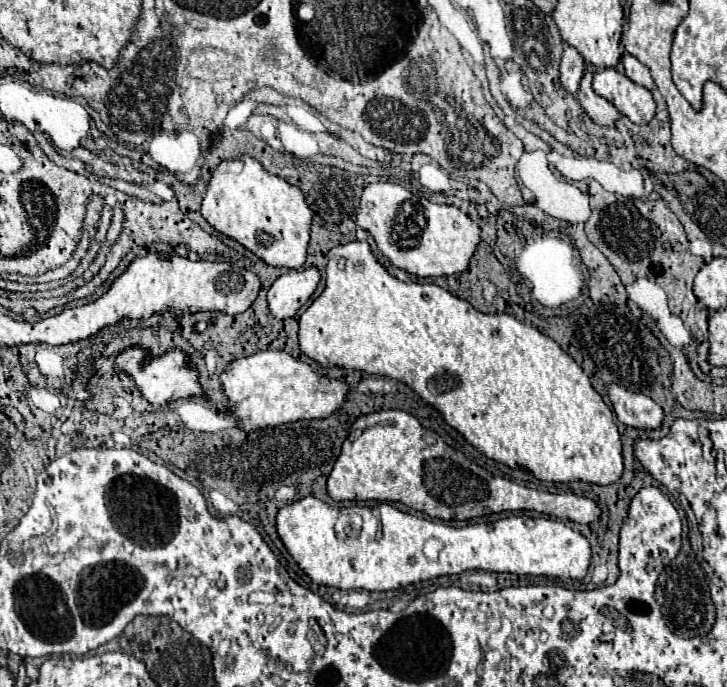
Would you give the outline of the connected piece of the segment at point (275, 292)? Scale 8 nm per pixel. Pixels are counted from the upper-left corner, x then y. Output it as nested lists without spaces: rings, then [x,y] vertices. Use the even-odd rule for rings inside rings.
[[[317,268],[289,270],[287,274],[279,276],[267,292],[271,314],[277,320],[291,318],[311,298],[319,284],[319,278],[321,276]]]

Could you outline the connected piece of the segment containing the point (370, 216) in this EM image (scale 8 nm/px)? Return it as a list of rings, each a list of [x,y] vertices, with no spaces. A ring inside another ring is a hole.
[[[391,182],[369,184],[363,190],[357,226],[373,236],[377,248],[391,260],[391,264],[419,278],[465,272],[481,234],[481,228],[459,208],[433,204],[427,198],[415,196],[403,186]]]

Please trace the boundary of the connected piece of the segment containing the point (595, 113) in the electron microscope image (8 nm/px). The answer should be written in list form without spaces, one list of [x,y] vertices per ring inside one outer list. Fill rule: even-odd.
[[[587,72],[581,80],[581,88],[577,94],[577,100],[581,104],[581,108],[585,110],[585,114],[599,126],[615,126],[615,122],[621,118],[621,114],[615,110],[615,106],[611,102],[607,102],[605,98],[597,96],[591,88],[591,78],[593,72]]]

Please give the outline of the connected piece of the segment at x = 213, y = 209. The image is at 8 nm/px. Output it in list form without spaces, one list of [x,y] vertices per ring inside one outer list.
[[[251,156],[219,164],[207,184],[201,214],[217,232],[237,240],[269,266],[301,268],[305,264],[313,212],[305,204],[303,192],[269,174]]]

